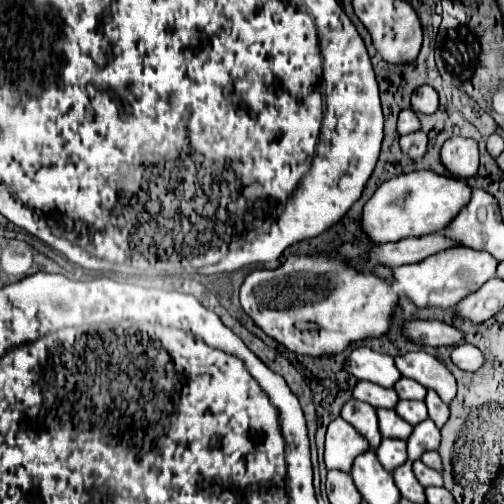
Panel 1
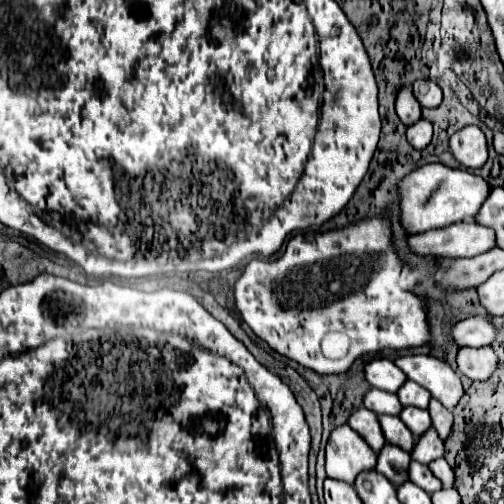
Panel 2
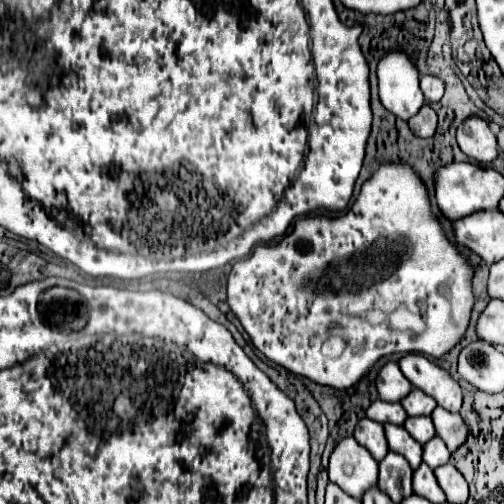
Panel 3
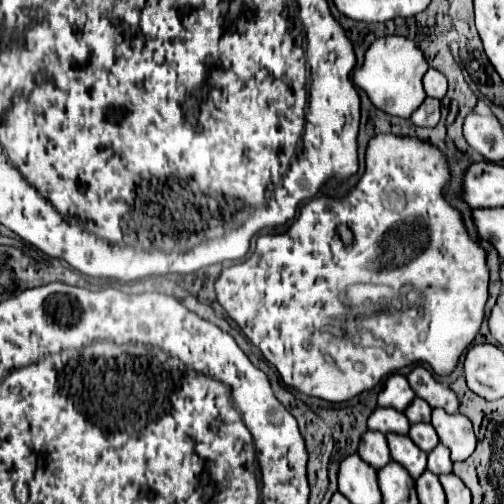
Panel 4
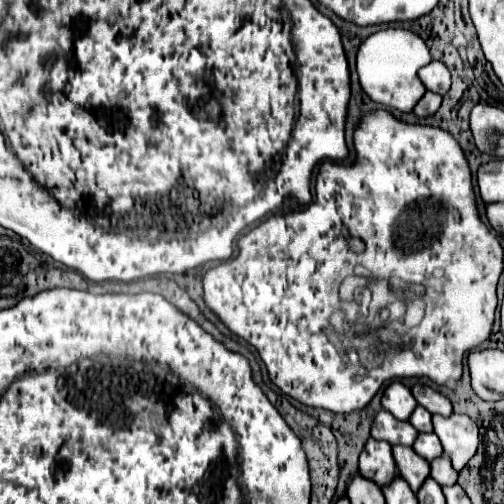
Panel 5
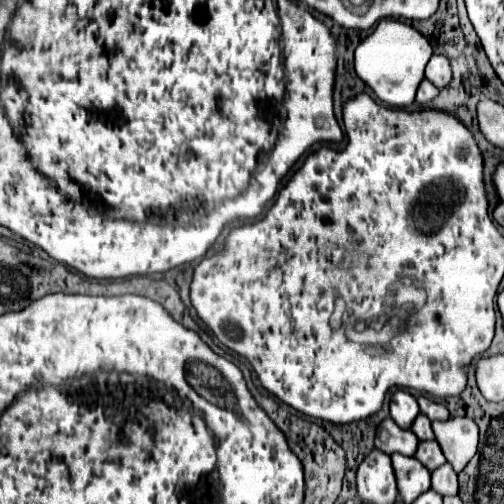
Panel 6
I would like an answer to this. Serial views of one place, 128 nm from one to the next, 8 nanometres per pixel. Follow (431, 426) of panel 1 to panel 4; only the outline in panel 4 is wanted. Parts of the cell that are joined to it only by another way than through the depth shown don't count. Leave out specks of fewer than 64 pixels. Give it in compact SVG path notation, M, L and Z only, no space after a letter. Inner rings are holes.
M438 444L430 454L428 454L428 470L434 474L448 474L452 470L452 460L450 452L444 444Z

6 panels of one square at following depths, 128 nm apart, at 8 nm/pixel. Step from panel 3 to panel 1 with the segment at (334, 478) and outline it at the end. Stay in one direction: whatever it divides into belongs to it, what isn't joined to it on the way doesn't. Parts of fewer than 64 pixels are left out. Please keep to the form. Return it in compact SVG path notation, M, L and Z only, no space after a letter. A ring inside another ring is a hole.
M340 416L336 420L332 420L328 424L328 432L326 432L326 444L324 444L324 462L326 468L332 470L344 470L350 472L352 468L352 460L368 450L370 444L368 440L364 440L346 420L342 420Z

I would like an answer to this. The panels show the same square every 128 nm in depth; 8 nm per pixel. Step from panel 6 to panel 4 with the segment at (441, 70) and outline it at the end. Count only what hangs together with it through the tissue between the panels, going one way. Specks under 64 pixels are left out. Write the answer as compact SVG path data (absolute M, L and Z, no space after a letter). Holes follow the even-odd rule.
M430 68L424 74L424 90L432 98L442 98L446 94L446 78L444 78L444 74L434 70L434 68Z

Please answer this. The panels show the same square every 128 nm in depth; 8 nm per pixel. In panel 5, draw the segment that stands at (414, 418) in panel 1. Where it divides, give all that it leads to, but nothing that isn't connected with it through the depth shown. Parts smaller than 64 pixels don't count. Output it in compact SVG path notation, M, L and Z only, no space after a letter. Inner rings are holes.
M420 432L418 438L416 438L416 442L414 442L414 450L422 458L432 460L432 458L436 458L436 456L442 454L442 444L440 444L440 440L438 440L438 436L434 432L430 432L430 434Z

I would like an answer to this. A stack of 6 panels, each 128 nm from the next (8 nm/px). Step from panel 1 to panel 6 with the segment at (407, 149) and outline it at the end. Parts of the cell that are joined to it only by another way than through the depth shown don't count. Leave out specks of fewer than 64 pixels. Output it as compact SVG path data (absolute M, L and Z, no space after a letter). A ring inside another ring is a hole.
M424 80L422 84L420 84L420 88L418 88L418 94L416 94L416 102L418 104L428 104L430 100L434 100L436 96L438 96L438 88L432 84L432 82L428 82L428 80Z

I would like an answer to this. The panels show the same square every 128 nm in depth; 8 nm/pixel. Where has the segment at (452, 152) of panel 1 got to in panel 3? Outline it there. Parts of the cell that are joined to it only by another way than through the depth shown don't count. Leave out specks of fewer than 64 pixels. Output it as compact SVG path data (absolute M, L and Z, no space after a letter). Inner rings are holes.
M468 118L458 126L458 134L456 134L458 146L460 150L480 162L480 164L490 164L496 154L498 154L498 146L496 146L496 136L492 134L490 126L482 120L482 118Z

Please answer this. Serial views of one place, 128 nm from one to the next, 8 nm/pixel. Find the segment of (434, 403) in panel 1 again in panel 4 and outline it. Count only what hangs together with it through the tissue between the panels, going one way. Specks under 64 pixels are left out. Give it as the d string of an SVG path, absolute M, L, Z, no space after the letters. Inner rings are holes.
M436 408L432 412L432 426L436 428L440 442L452 452L454 462L466 460L474 452L476 436L472 430L472 422L464 414L448 414L442 408Z

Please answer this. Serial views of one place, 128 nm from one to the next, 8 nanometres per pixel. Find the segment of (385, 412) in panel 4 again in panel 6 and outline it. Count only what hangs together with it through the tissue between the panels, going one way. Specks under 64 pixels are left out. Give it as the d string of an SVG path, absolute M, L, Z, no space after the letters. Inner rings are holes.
M390 416L384 418L376 430L376 448L392 454L392 452L400 452L404 456L414 456L418 446L418 438L412 430L404 430L400 428Z

